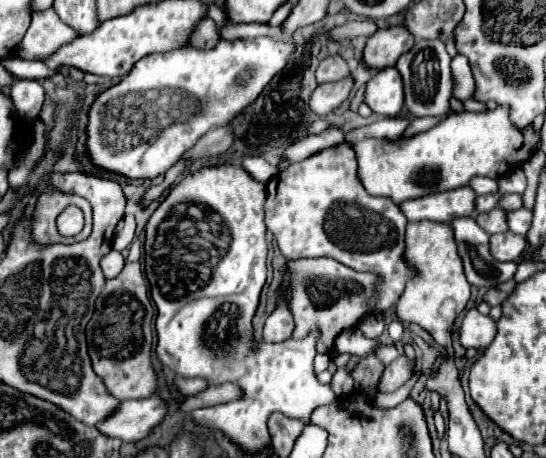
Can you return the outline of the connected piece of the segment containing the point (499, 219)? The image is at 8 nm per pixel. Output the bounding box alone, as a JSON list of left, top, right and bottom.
[476,208,508,234]

